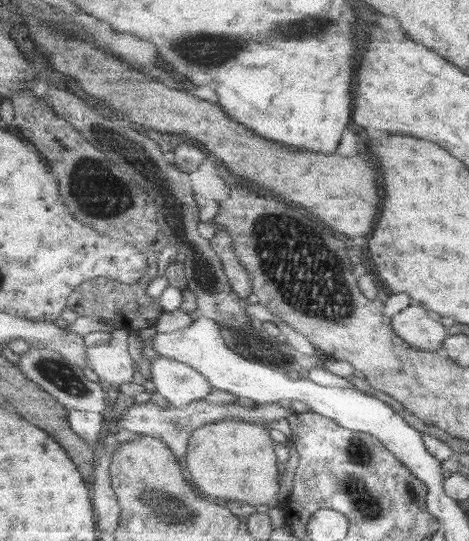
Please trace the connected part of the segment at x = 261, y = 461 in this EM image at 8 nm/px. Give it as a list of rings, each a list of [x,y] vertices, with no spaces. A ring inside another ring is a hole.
[[[225,419],[198,428],[190,438],[187,469],[204,496],[219,501],[240,501],[261,509],[276,508],[280,482],[278,456],[270,432],[261,424]]]

